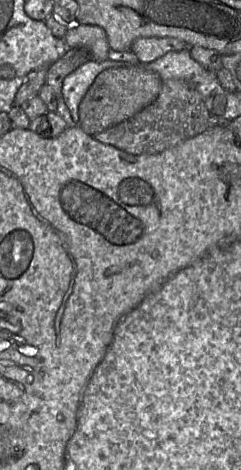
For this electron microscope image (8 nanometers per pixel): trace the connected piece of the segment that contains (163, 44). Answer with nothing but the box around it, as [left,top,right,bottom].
[130,37,187,65]

